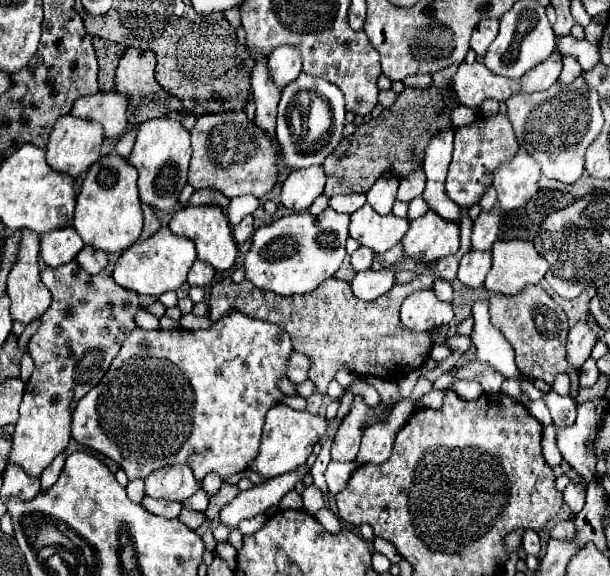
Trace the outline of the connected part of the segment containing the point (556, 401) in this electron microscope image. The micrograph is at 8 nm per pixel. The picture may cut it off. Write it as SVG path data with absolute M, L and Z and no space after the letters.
M551 389L551 391L543 393L543 401L549 407L551 417L553 417L553 423L557 427L567 427L567 425L573 425L575 423L577 403L569 395L559 395L559 393L555 393Z

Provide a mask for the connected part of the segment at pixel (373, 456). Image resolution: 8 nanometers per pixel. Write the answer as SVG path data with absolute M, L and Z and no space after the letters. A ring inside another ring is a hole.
M403 399L403 401L393 405L387 419L369 425L363 431L361 449L359 449L359 455L357 455L355 463L357 465L365 465L365 463L381 465L381 463L385 463L393 453L393 443L395 443L397 433L409 421L413 411L415 409L413 409L411 399Z

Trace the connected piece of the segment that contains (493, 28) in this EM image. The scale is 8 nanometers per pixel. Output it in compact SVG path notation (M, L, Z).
M483 19L473 35L471 35L471 49L477 53L477 57L483 57L489 49L489 45L493 43L493 39L497 37L499 31L499 21L497 19Z

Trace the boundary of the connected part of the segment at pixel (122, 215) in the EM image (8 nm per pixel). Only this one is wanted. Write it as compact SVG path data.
M101 157L87 171L77 197L73 227L85 245L105 253L123 253L139 241L143 231L143 211L137 193L137 171L123 157Z

